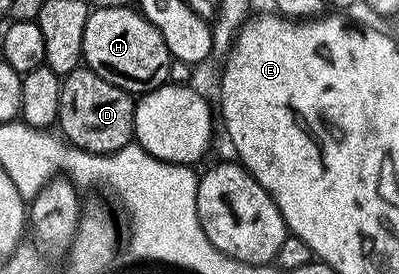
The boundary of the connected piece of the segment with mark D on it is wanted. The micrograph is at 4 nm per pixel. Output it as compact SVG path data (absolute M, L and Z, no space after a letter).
M80 68L62 75L57 130L76 150L112 154L132 145L135 136L136 99L128 90L101 80L97 72Z

